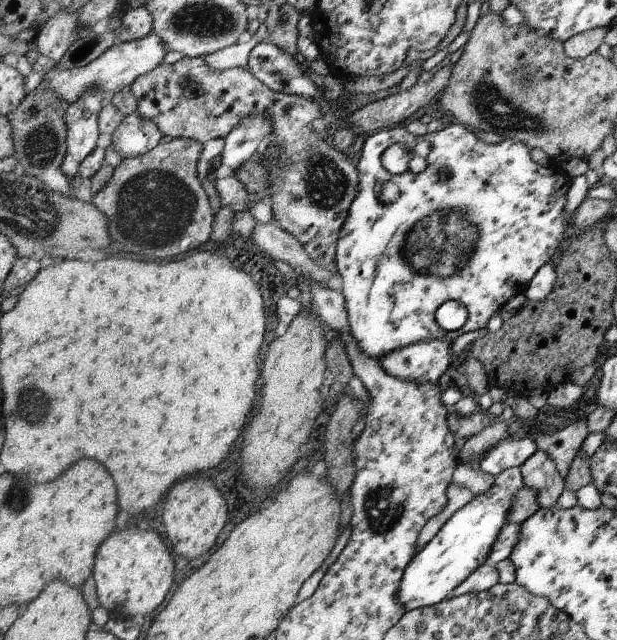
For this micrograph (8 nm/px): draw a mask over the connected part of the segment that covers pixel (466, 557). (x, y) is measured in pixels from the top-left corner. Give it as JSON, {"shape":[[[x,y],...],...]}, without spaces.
{"shape":[[[510,467],[497,474],[494,484],[486,492],[474,496],[471,502],[454,513],[436,536],[413,556],[408,568],[404,570],[397,602],[404,611],[421,609],[436,605],[445,600],[449,592],[456,589],[480,565],[484,565],[490,549],[501,528],[508,524],[507,514],[512,498],[525,481],[520,467]]]}

